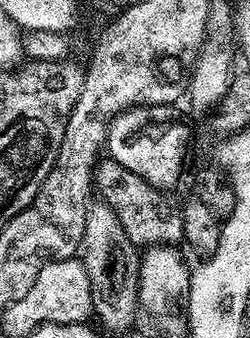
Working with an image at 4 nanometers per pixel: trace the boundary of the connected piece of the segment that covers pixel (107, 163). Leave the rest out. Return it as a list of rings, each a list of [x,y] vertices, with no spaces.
[[[104,157],[94,167],[94,191],[110,209],[114,209],[114,217],[122,221],[122,229],[126,229],[126,237],[136,244],[137,248],[166,247],[176,245],[183,240],[184,222],[177,204],[167,199],[165,192],[155,187],[138,173],[130,173],[126,165],[118,165],[118,161]]]

